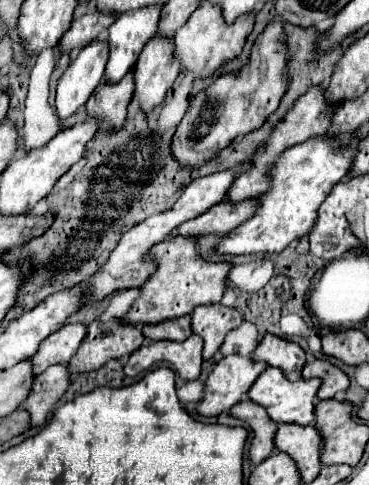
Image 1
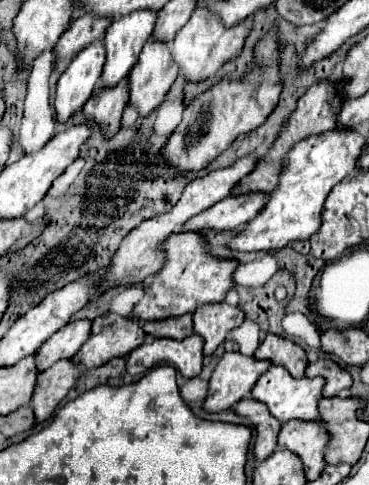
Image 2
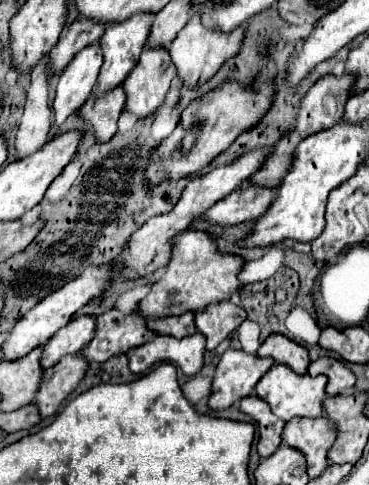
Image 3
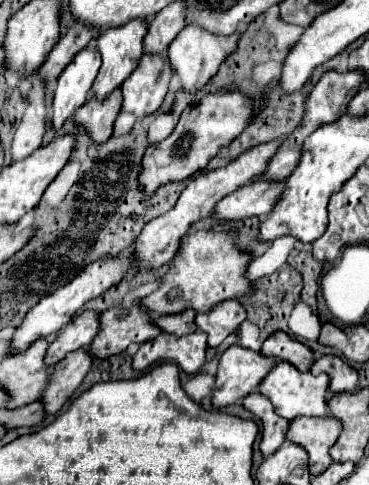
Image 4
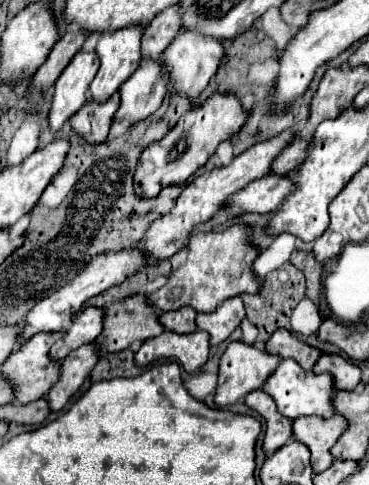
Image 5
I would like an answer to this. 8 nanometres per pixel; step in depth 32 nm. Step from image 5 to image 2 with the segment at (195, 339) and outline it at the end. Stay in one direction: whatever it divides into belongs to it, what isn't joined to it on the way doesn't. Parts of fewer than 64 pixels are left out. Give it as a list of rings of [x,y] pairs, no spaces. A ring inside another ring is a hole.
[[[198,334],[188,336],[186,340],[150,340],[130,352],[126,362],[126,372],[136,376],[148,372],[152,366],[160,362],[168,362],[176,370],[182,372],[186,378],[196,378],[202,370],[202,346],[204,340]]]

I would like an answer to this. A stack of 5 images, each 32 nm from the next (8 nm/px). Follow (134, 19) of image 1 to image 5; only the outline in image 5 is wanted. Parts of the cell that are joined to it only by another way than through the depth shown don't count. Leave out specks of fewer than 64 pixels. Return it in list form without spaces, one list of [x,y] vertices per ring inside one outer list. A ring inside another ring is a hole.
[[[132,24],[120,30],[100,34],[96,52],[100,56],[100,70],[90,84],[90,98],[96,102],[108,100],[124,80],[138,68],[140,54],[140,38],[144,34],[144,26]]]

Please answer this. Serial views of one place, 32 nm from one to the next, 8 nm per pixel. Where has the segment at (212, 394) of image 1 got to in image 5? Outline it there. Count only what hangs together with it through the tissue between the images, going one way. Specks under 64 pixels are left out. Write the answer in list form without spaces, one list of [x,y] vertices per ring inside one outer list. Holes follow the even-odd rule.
[[[232,342],[228,344],[226,352],[220,358],[220,370],[218,370],[218,388],[214,394],[214,404],[216,406],[226,406],[226,404],[234,404],[236,400],[244,398],[246,394],[260,390],[264,380],[276,370],[276,366],[280,364],[278,356],[268,356],[264,350],[258,350],[254,346],[248,346],[244,342]]]

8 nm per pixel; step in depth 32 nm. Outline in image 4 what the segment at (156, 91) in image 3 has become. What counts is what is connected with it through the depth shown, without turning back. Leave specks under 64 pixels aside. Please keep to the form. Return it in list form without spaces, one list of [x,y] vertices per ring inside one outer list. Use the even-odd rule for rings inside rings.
[[[144,52],[138,68],[122,84],[124,94],[122,112],[134,114],[136,118],[154,114],[164,102],[172,72],[174,70],[172,64],[168,62],[166,52],[160,54]]]

